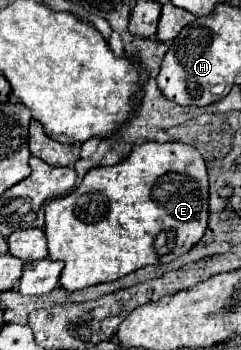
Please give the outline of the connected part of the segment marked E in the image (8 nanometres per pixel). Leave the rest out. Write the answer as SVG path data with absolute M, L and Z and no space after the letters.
M143 142L115 166L91 168L79 188L45 206L48 257L65 262L61 286L69 292L117 280L149 264L167 264L189 252L207 228L207 168L201 154L181 142Z

